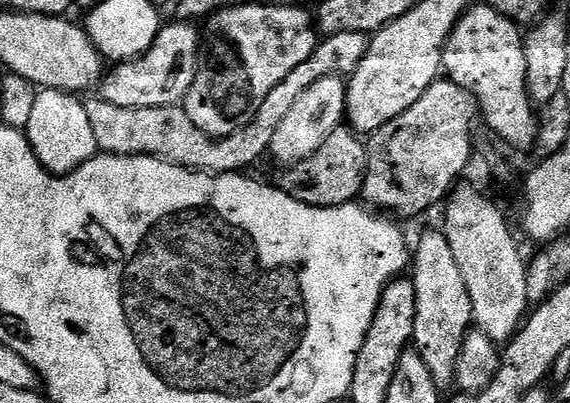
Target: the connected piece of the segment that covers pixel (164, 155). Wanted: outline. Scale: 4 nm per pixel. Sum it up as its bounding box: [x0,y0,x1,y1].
[86,32,369,175]

